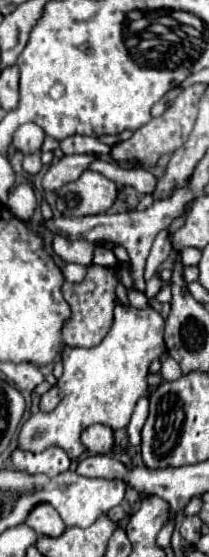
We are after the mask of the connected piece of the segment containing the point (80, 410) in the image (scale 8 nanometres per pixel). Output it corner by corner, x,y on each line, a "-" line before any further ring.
117,299
115,301
113,325
111,325
109,333
105,335
105,339
99,345
89,347
89,349
85,349
85,347
65,347
61,351
61,359
63,359
65,371
59,377
57,387
61,389
63,399
53,411
35,413
21,425
19,439
17,439
19,449
21,451
31,451
31,453
43,453
49,447
61,447
69,455
69,459
79,459
81,455
87,453
85,445
81,443
81,433
89,425
101,423
101,425
107,425
111,429
127,427
137,399
147,393
147,373
149,373
147,369
149,369
149,363
165,353
163,329
165,329
165,321
153,307
145,307
145,309
125,307

